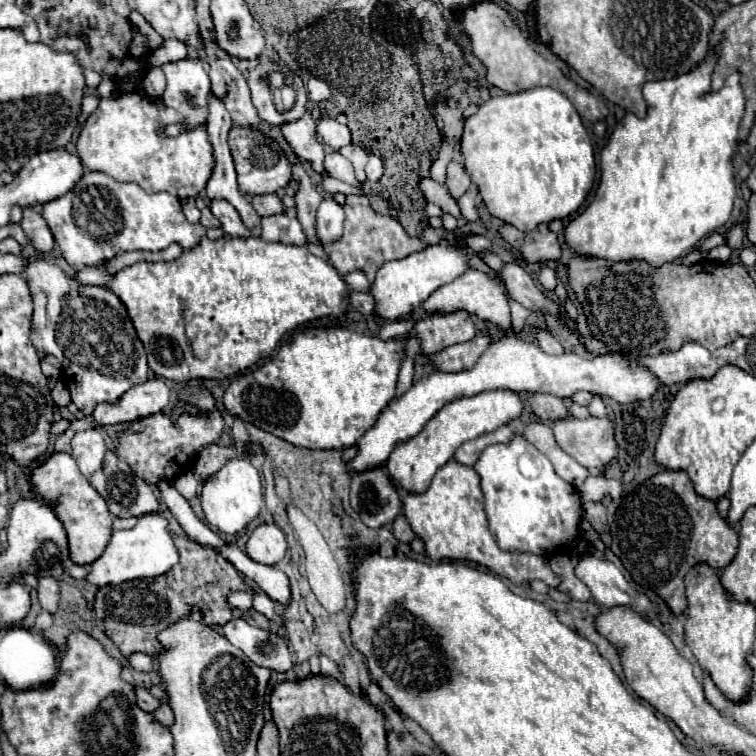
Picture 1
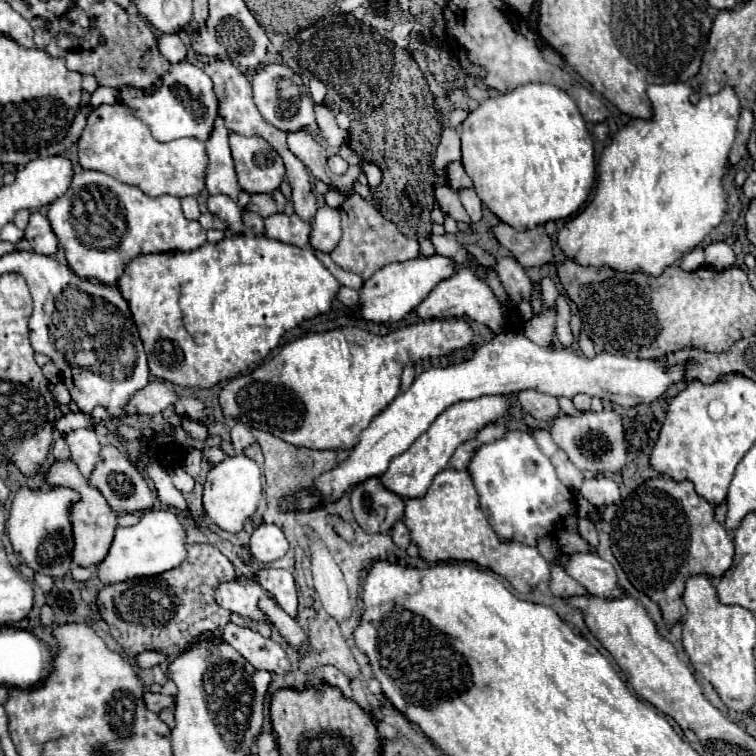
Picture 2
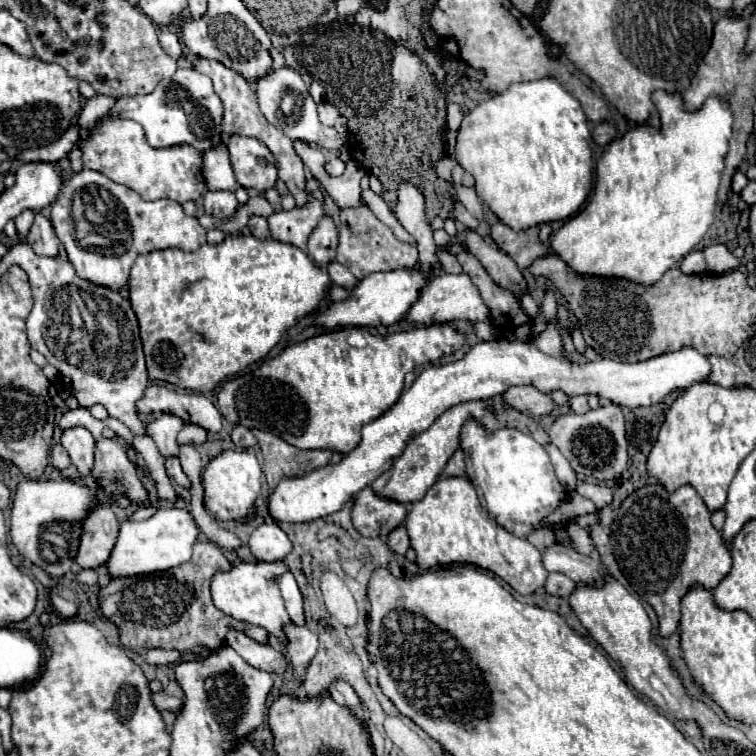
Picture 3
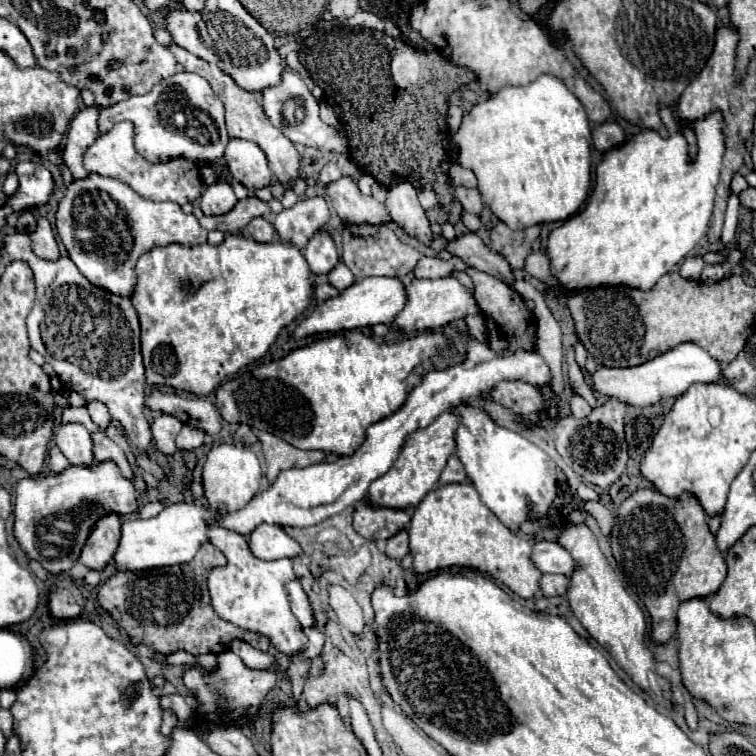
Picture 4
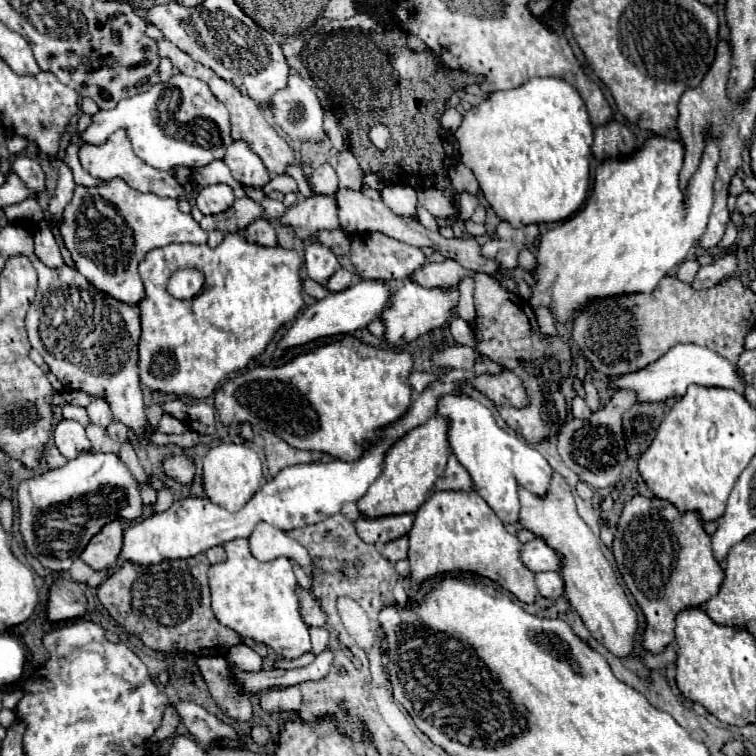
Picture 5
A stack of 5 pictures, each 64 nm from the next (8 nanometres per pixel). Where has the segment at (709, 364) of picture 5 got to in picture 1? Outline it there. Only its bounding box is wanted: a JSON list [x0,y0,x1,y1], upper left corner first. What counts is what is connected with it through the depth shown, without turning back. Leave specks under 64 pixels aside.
[352,338,660,472]

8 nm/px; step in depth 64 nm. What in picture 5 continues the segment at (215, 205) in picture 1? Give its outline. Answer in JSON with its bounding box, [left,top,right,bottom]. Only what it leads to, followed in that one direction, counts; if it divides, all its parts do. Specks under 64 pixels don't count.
[196,184,234,214]

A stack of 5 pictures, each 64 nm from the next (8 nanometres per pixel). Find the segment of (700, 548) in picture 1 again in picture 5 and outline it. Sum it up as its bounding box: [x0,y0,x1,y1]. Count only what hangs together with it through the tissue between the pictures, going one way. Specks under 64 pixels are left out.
[614,494,724,654]

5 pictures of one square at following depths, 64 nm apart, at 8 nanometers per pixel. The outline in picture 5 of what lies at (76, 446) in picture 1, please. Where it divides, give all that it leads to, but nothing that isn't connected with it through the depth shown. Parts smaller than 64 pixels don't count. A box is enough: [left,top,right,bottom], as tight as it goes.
[54,420,90,460]

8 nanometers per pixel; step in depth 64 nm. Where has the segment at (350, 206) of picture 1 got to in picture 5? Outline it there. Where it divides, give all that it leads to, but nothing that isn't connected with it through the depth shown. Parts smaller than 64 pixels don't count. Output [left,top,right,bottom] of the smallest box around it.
[348,232,426,280]

